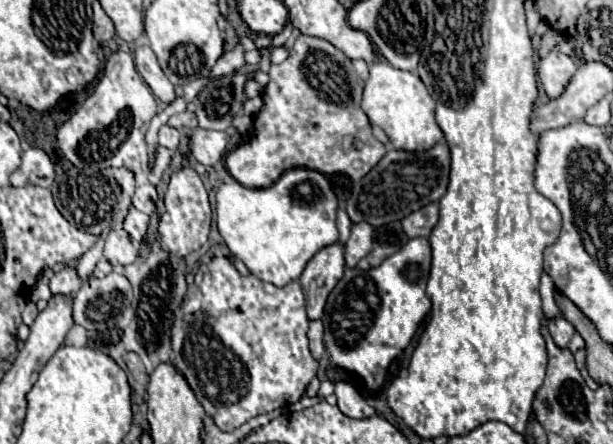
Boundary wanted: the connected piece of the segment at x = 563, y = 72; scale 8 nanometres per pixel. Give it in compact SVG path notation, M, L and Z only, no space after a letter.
M552 49L546 57L540 59L538 65L538 75L540 81L546 89L546 95L550 99L556 99L558 95L562 95L562 91L566 89L566 83L572 79L574 71L576 71L576 63L572 57L564 55L558 49Z

